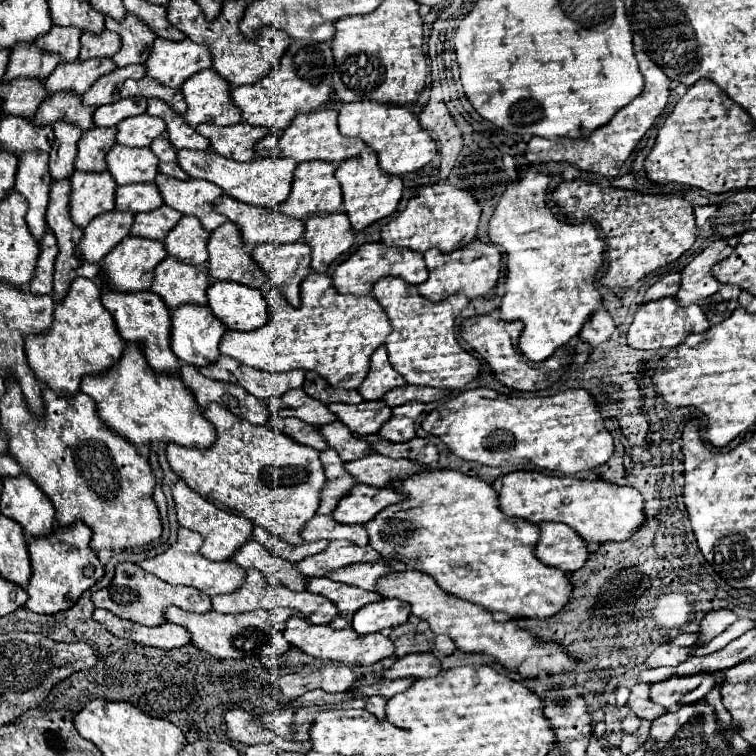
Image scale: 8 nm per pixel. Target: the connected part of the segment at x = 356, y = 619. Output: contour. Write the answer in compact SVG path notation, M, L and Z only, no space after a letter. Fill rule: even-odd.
M382 599L378 603L364 605L358 609L352 617L352 627L360 635L392 629L396 625L402 625L410 615L410 607L400 599Z

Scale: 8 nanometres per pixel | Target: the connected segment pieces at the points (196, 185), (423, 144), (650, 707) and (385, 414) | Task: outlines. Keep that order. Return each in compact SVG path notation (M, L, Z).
M158 173L156 177L156 185L168 207L180 211L182 215L200 217L204 229L214 231L226 221L226 217L216 213L212 207L214 199L222 195L222 189L218 185L204 179L180 181L174 177L166 177L162 173Z
M378 101L344 103L338 115L338 127L342 135L360 137L368 147L378 153L380 167L390 175L404 175L422 169L436 155L434 139L420 127L416 115L404 105L386 105Z
M644 683L634 685L630 689L630 697L628 697L626 705L640 719L650 719L652 721L654 717L660 717L662 713L666 713L666 709L662 709L660 705L654 705L654 701L650 701L650 697L648 697L648 685L644 685Z
M362 401L358 405L330 403L328 409L358 435L372 435L390 419L390 407L384 401Z

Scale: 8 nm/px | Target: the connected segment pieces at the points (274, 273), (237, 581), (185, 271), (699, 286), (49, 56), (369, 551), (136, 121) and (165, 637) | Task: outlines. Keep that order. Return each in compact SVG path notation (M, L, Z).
M262 243L252 251L252 259L266 271L270 281L286 295L290 305L300 305L300 283L310 273L310 245L306 243Z
M180 527L178 529L178 539L174 545L170 545L164 553L152 557L152 559L144 559L138 565L160 577L162 581L170 583L170 585L186 585L186 587L194 587L200 589L206 595L220 595L220 593L232 593L234 589L238 589L238 585L242 585L242 577L246 575L246 571L240 565L234 565L232 561L210 561L206 557L200 555L200 545L202 545L202 537L190 529Z
M166 257L154 271L152 291L158 293L168 309L176 309L184 303L206 305L206 289L210 285L208 267L196 267L178 261L176 257Z
M720 239L706 247L700 255L696 255L682 271L680 289L676 293L678 305L692 305L714 295L720 289L720 283L714 281L714 277L710 277L710 269L718 261L726 259L732 251L734 249L724 239Z
M18 43L12 49L4 81L12 81L18 77L46 79L58 63L58 53L46 53L38 49L36 43Z
M330 541L322 553L306 557L306 561L300 561L296 567L308 577L328 577L328 573L334 569L360 561L378 561L378 557L380 553L376 553L372 547L358 547L350 541Z
M148 113L128 117L126 121L120 121L116 125L118 135L116 141L120 145L128 147L150 147L150 143L166 131L166 123L158 117L152 117Z
M96 609L92 613L92 619L102 623L116 637L130 639L130 641L136 641L140 645L174 649L174 647L182 647L182 645L188 643L186 631L180 625L174 625L174 623L162 623L158 627L144 627L144 625L138 625L138 623L130 623L128 619L120 619L106 609Z

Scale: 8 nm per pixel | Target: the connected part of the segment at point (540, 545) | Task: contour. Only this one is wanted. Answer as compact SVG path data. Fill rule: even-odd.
M542 523L534 553L542 563L564 573L578 571L588 559L586 543L564 523Z

